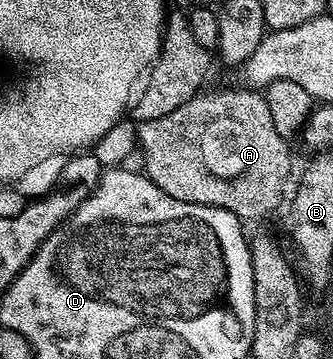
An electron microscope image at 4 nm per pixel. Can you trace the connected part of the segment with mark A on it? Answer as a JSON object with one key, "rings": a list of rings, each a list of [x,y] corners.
{"rings":[[[243,88],[210,93],[202,91],[161,119],[139,124],[137,142],[140,156],[144,159],[145,176],[164,194],[179,202],[218,207],[227,214],[234,213],[244,219],[262,217],[279,205],[292,171],[289,144],[275,130],[263,94],[256,89]]]}

